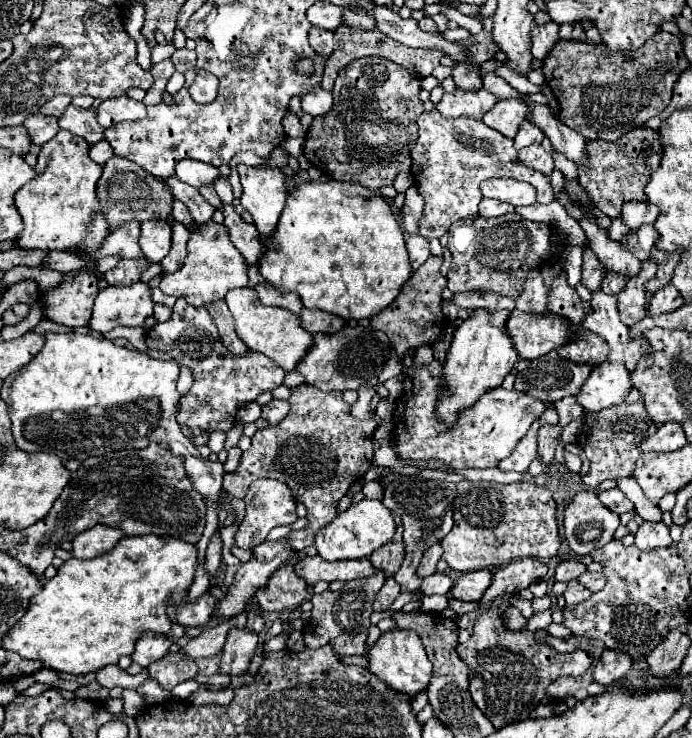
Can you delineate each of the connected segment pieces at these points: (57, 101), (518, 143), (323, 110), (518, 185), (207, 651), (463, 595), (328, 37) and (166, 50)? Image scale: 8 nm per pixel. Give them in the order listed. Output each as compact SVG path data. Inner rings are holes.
M58 95L58 97L52 97L46 101L46 105L42 105L42 113L44 115L54 115L54 117L60 117L66 109L66 105L70 105L72 97L66 97L66 95Z
M522 121L520 129L518 129L518 135L514 137L514 147L520 151L520 149L524 149L528 145L534 145L534 143L540 145L542 139L544 139L544 133L536 125L532 125L528 121Z
M316 85L312 91L302 95L302 111L312 117L326 115L330 107L332 107L332 93L324 91L320 85Z
M486 179L480 183L480 191L484 197L500 199L516 207L536 203L536 189L514 179Z
M239 613L230 620L221 622L216 627L209 628L203 634L191 639L180 649L180 652L193 660L216 655L221 652L227 633L232 628L244 628L246 623L247 613Z
M490 569L470 571L470 573L456 579L450 593L454 599L460 599L460 601L480 601L484 591L492 583L492 577L494 577L494 573Z
M314 27L310 31L310 45L324 57L328 57L334 51L334 31L328 29L318 29Z
M161 43L151 50L151 62L156 64L164 59L170 58L175 48L172 43Z

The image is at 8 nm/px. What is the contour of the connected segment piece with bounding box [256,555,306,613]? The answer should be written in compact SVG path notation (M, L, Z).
M294 555L288 565L282 565L272 577L264 591L256 593L256 603L260 611L280 613L286 609L296 609L306 597L306 583L294 573L298 555Z

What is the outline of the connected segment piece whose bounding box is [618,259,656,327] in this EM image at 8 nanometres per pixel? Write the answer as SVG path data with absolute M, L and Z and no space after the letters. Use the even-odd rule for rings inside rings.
M650 259L644 261L642 271L636 277L628 279L626 289L618 295L618 311L620 311L620 319L624 325L632 327L646 317L648 301L646 301L644 285L646 281L654 279L654 273L656 273L656 265Z

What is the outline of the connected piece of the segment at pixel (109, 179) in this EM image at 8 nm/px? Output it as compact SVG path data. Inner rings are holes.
M112 157L108 163L104 163L102 177L98 179L96 185L96 195L100 199L100 205L104 209L104 217L108 221L108 229L114 231L122 223L128 221L150 221L150 219L164 219L170 217L170 205L174 201L174 195L170 189L166 189L164 179L154 177L152 173L146 173L140 165L134 165L130 159L122 157Z

